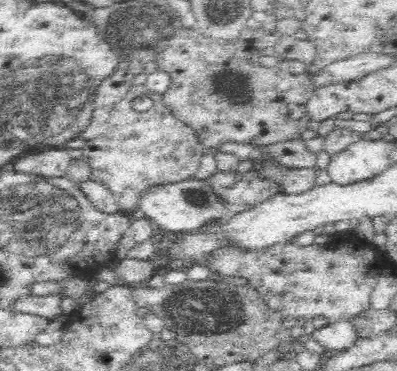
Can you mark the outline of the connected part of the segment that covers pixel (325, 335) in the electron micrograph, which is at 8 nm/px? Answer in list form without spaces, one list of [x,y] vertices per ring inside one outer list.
[[[350,321],[327,322],[326,326],[310,332],[309,338],[314,342],[318,342],[322,348],[325,348],[327,354],[345,351],[357,340]]]

